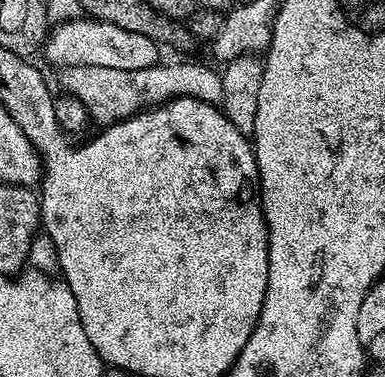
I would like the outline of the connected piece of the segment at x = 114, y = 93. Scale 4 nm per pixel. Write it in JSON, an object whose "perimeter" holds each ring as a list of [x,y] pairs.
{"perimeter":[[[160,62],[148,69],[122,70],[118,67],[69,67],[60,78],[62,87],[85,105],[89,119],[96,125],[108,127],[120,120],[128,119],[149,107],[156,107],[167,100],[190,96],[208,103],[222,102],[222,78],[217,69],[196,62]]]}

